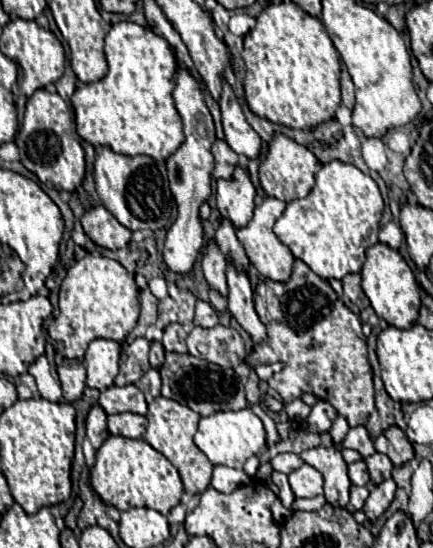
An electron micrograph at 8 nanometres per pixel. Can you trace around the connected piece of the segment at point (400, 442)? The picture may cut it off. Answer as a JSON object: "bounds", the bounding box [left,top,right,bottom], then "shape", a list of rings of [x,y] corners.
{"bounds":[374,428,414,466],"shape":[[[390,428],[374,440],[374,448],[386,454],[394,466],[402,466],[414,458],[414,448],[400,428]]]}

